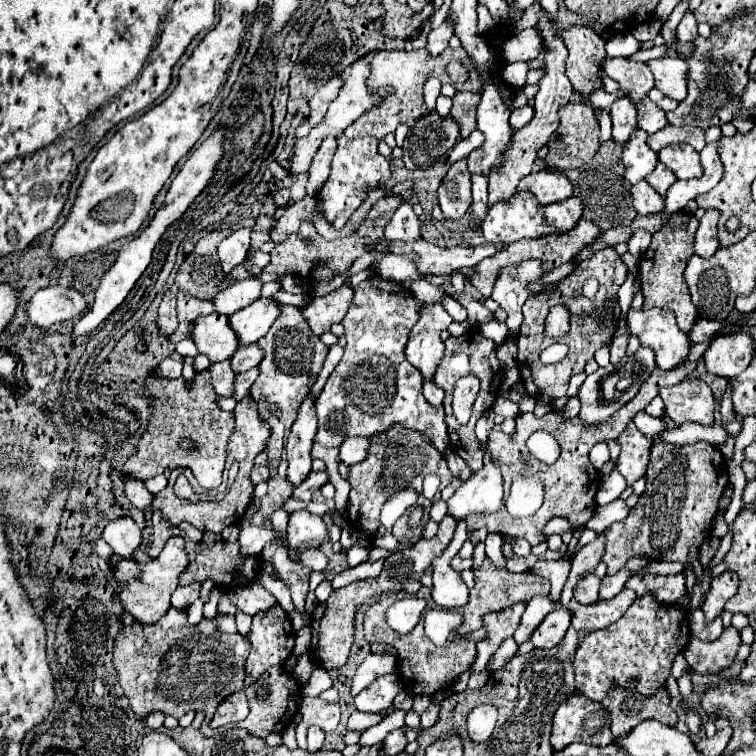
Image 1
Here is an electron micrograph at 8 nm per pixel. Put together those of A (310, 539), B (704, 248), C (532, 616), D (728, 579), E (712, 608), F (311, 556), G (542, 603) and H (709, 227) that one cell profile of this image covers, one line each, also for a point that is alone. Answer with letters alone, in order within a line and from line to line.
A
B H
C G
D E
F

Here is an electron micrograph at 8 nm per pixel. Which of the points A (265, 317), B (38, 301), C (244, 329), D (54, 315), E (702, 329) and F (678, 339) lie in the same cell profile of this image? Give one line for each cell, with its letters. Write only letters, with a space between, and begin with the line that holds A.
A C
B D
E
F

